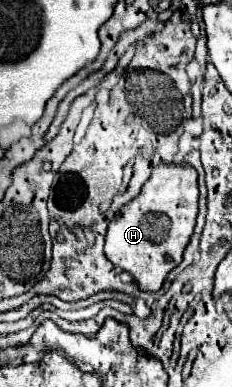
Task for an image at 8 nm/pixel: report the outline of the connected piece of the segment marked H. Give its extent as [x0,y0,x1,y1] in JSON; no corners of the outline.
[106,165,198,291]

